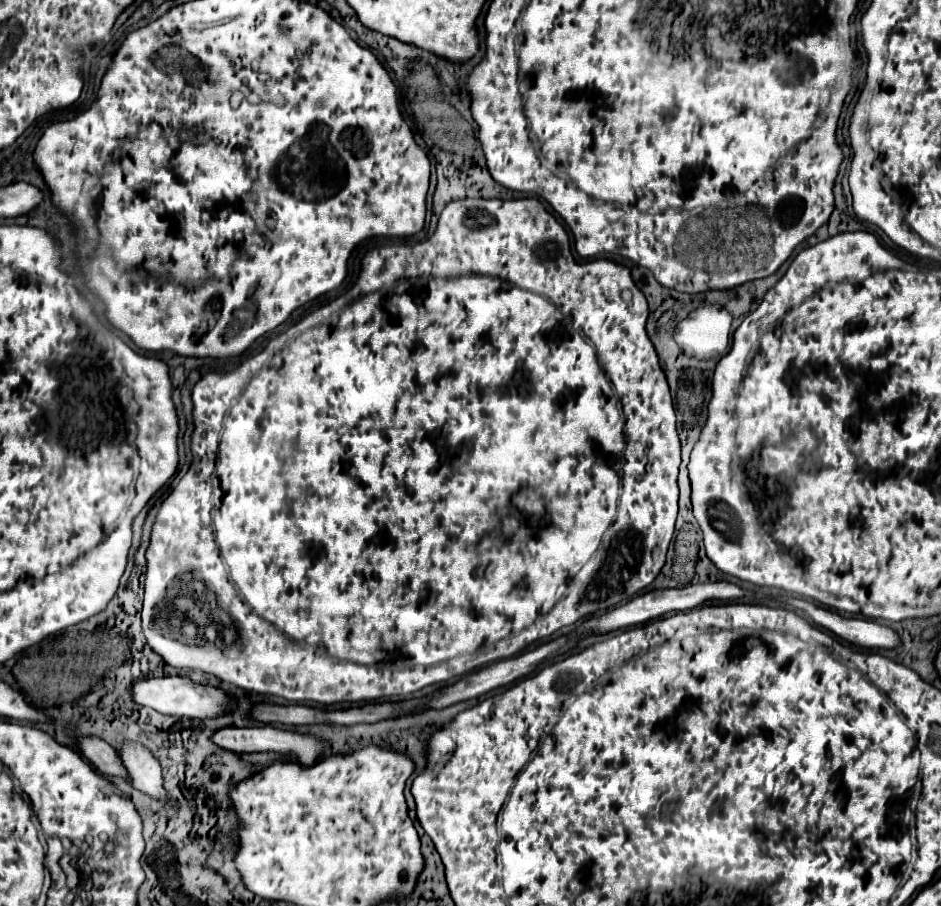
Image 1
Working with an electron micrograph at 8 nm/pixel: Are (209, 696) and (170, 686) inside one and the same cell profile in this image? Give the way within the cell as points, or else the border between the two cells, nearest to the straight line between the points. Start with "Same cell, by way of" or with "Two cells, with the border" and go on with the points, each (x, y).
Same cell, by way of (204, 702)

